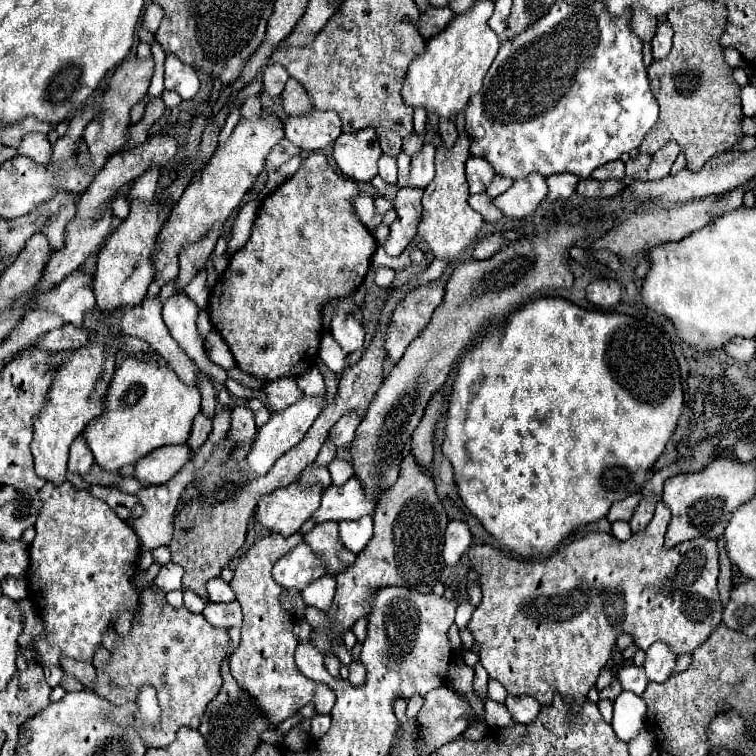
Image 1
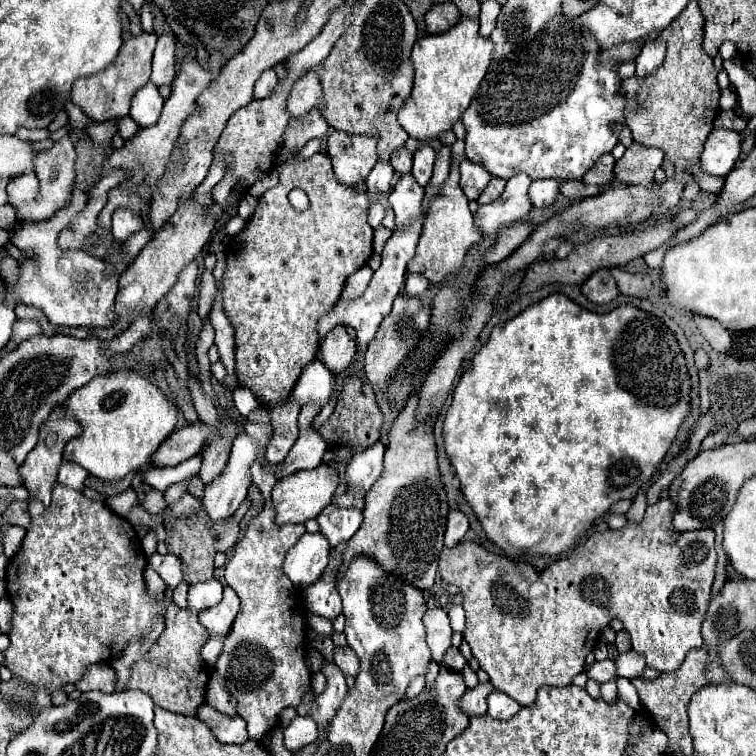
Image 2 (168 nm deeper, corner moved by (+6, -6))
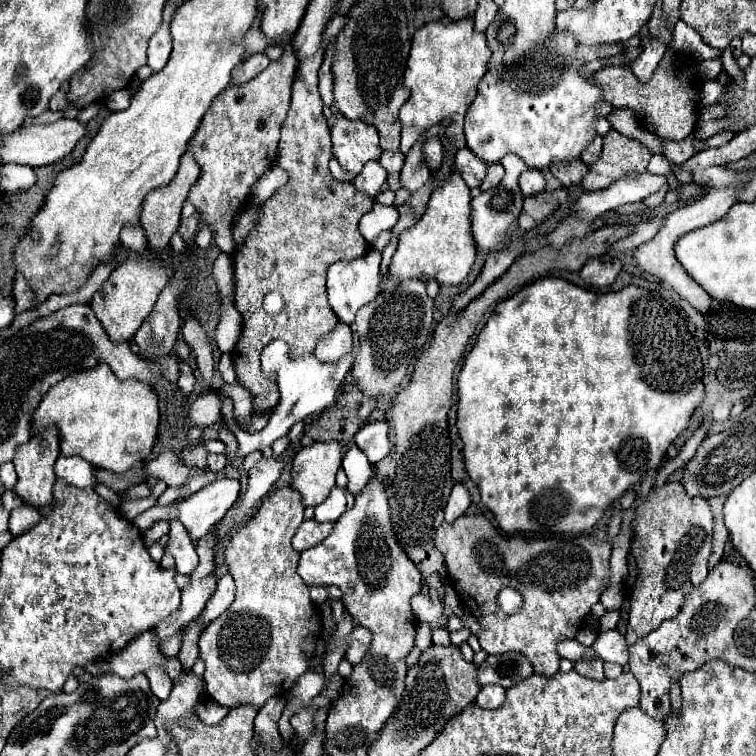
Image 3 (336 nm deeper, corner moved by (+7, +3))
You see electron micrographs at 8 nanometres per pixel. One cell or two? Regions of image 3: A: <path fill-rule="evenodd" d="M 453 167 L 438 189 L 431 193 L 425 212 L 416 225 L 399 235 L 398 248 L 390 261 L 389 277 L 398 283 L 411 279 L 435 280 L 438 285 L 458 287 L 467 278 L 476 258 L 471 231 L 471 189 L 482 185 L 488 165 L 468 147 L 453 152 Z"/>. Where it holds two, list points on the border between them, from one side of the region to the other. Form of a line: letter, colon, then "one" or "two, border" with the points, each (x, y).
A: two, border (452, 170), (454, 169), (471, 188)

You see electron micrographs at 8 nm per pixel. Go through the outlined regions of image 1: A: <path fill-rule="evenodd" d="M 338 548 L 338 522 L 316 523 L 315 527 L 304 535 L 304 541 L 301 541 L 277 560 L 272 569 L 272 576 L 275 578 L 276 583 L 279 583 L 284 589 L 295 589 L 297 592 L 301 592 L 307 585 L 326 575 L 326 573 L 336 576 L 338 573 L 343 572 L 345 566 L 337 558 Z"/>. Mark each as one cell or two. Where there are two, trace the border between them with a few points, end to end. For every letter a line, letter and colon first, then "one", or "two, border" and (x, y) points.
A: two, border (304, 539), (310, 548), (321, 557), (327, 572)

